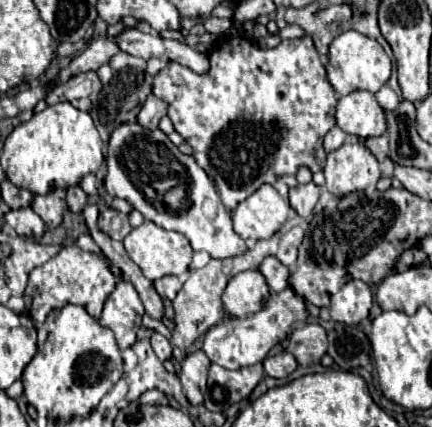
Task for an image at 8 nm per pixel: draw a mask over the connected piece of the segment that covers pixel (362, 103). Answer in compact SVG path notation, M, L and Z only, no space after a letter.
M353 91L337 101L335 111L337 127L357 137L379 137L385 133L387 123L381 105L369 91Z

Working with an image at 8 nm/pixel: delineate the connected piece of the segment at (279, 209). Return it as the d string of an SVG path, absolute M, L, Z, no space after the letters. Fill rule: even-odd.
M261 185L251 197L241 201L231 211L233 229L243 239L269 239L279 231L289 213L289 201L283 199L271 185Z

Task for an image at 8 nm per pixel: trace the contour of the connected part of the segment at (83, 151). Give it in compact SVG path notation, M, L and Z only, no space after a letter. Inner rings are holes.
M63 101L35 113L31 121L11 131L3 145L1 167L13 185L29 189L33 195L45 195L53 187L75 187L87 173L95 173L103 163L101 145L91 115Z

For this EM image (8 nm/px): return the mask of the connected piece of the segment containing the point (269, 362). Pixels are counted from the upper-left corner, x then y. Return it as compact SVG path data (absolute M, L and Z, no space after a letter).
M283 351L283 353L279 353L279 355L265 357L265 359L263 359L263 367L265 367L265 375L283 379L283 377L291 375L291 373L297 369L297 361L295 361L295 357L293 357L291 353Z

